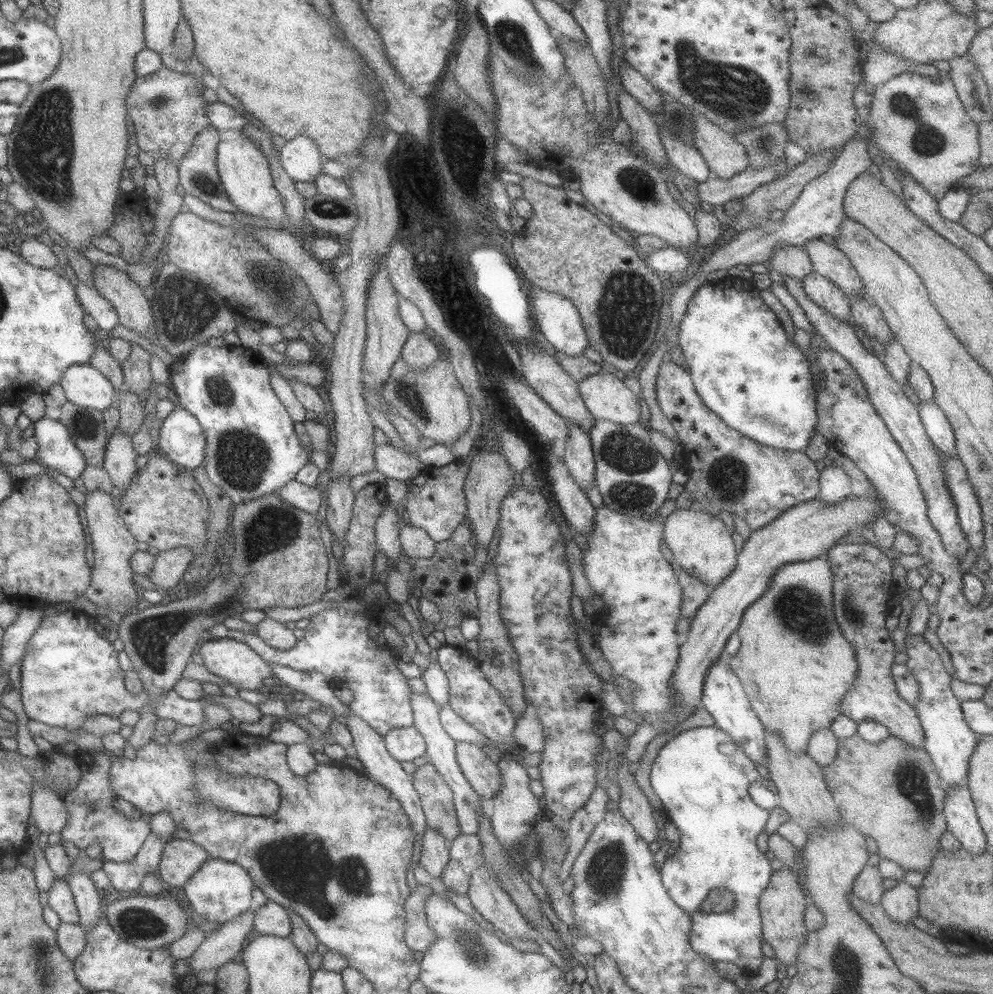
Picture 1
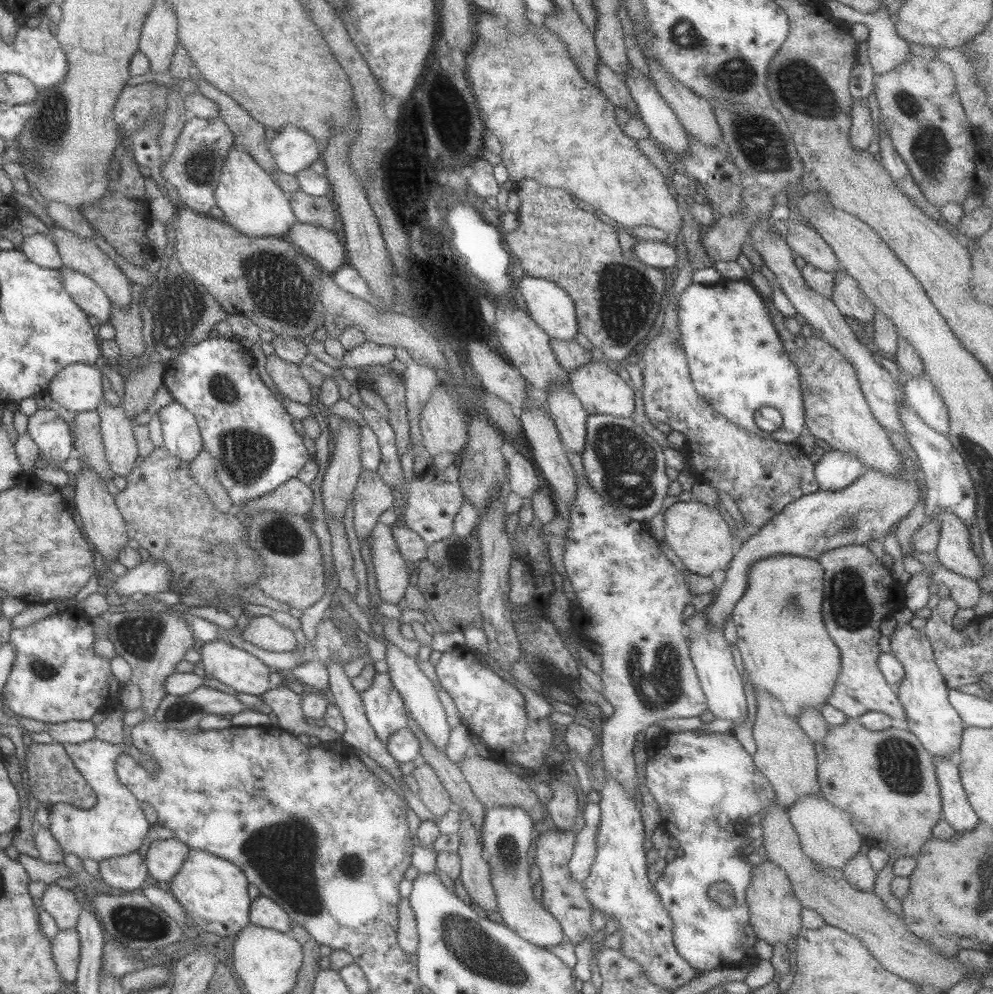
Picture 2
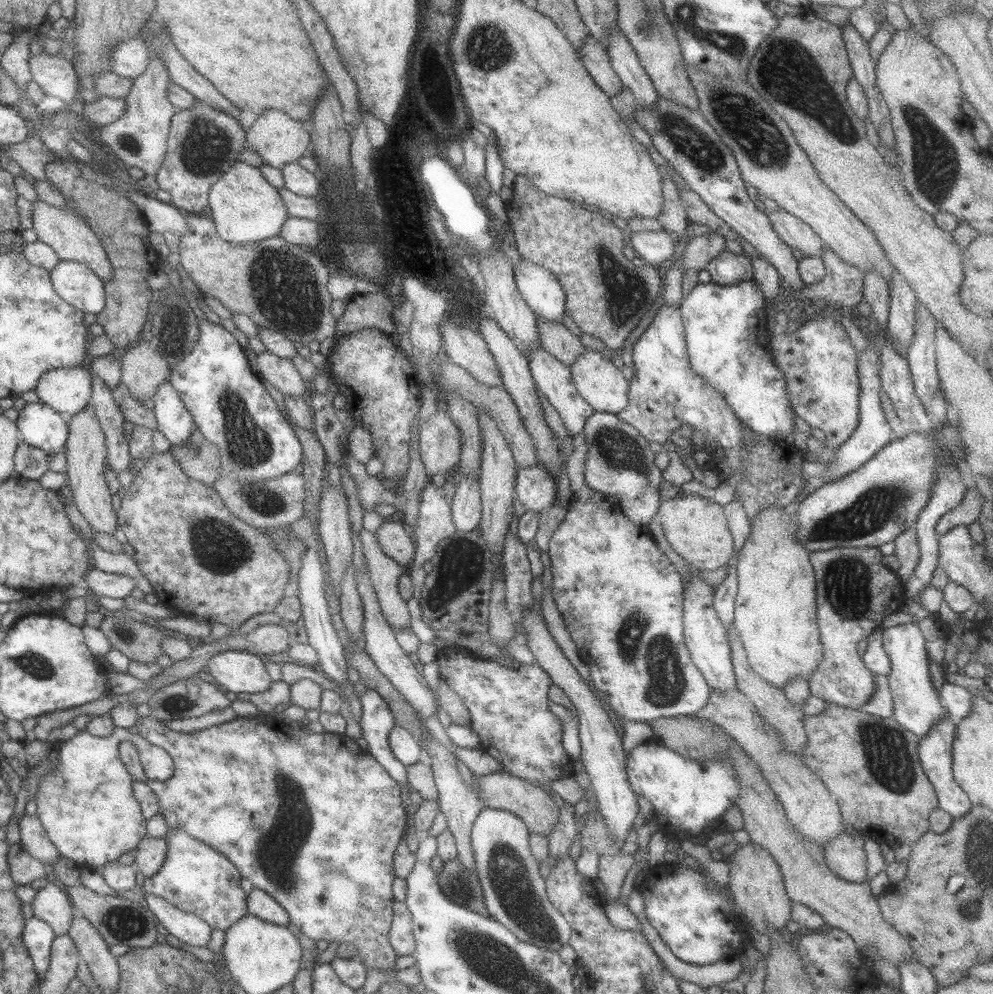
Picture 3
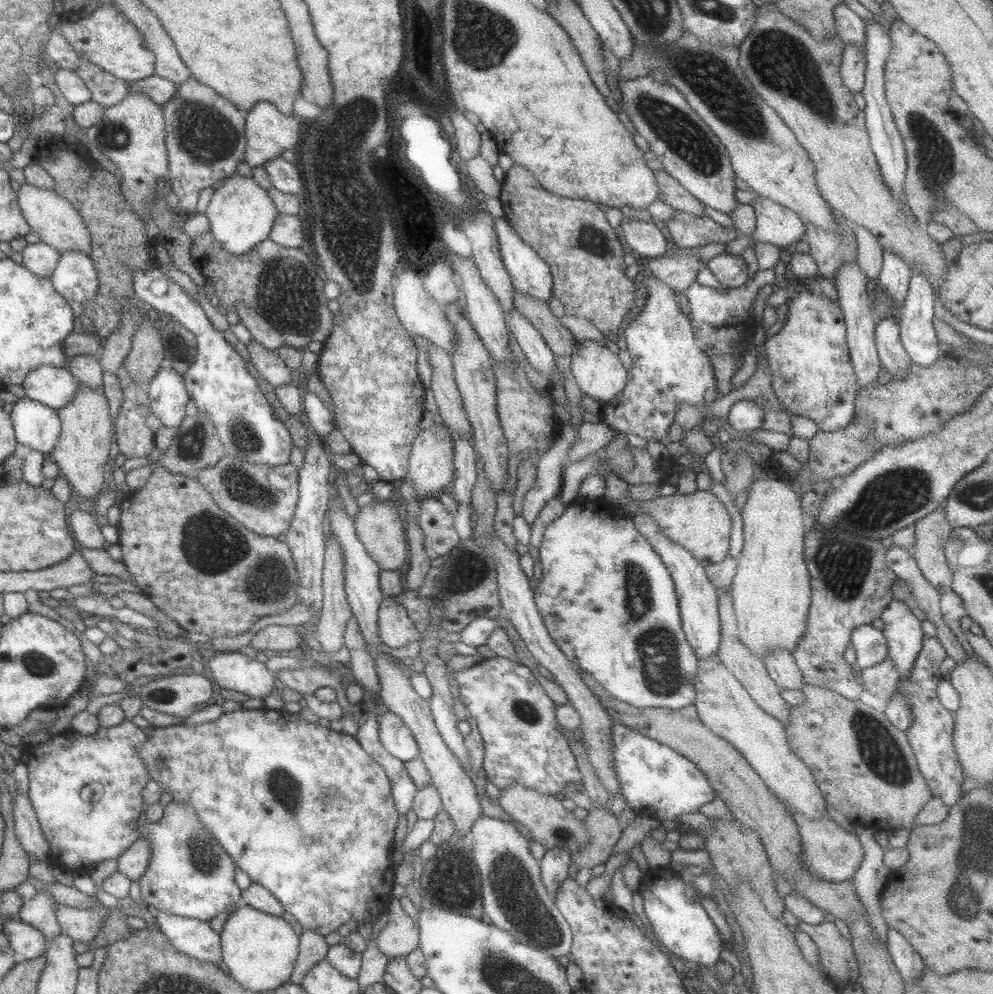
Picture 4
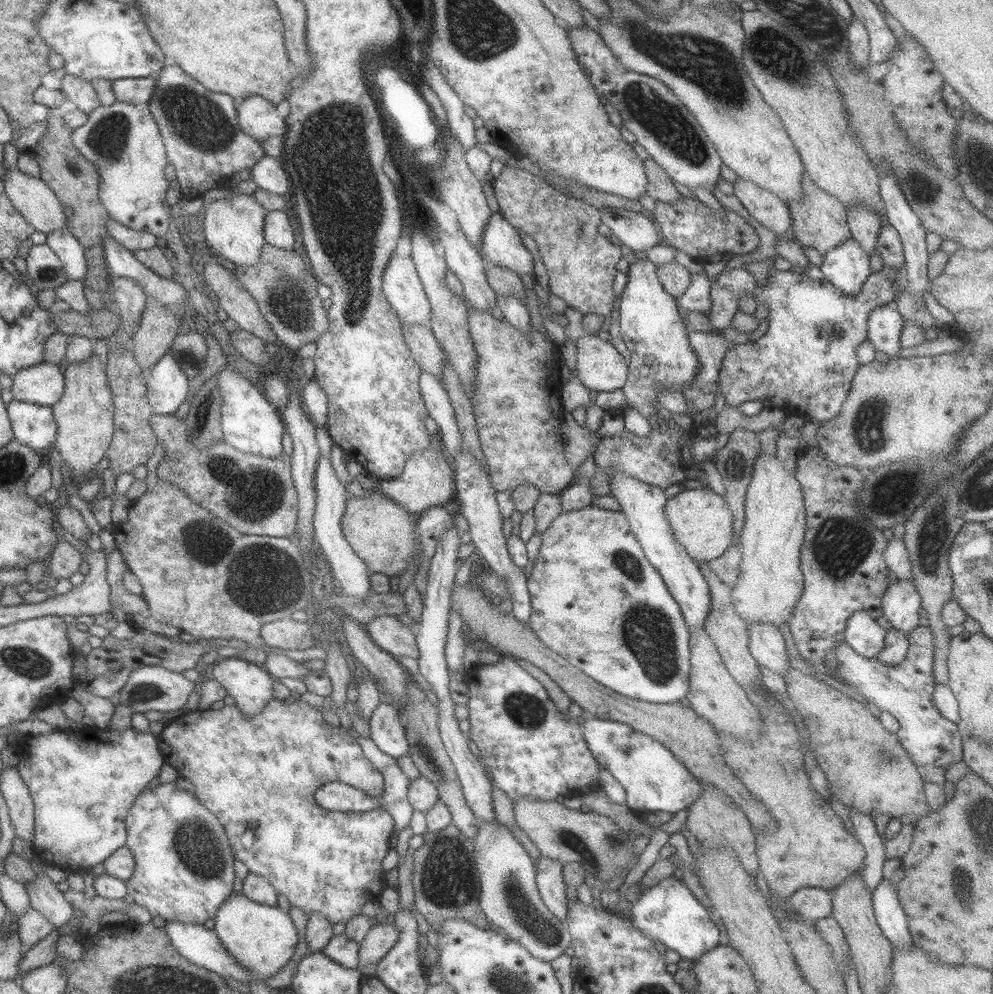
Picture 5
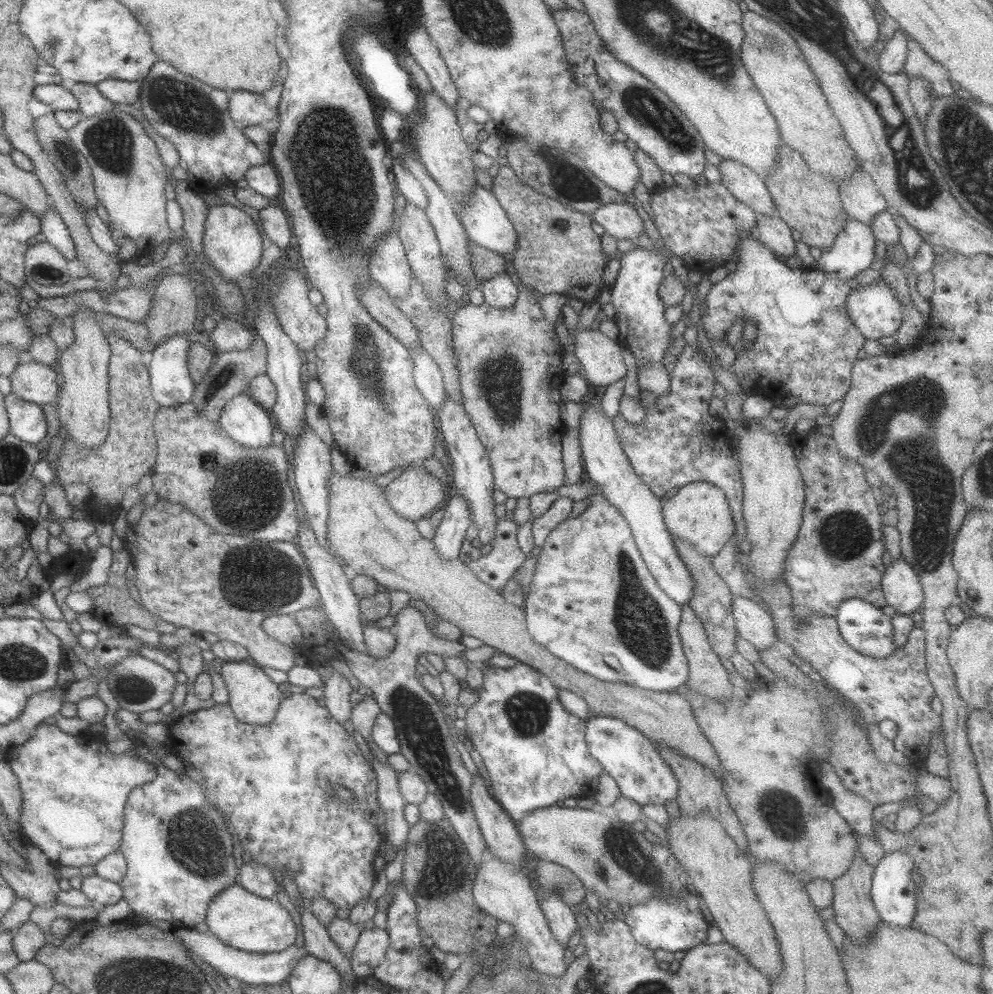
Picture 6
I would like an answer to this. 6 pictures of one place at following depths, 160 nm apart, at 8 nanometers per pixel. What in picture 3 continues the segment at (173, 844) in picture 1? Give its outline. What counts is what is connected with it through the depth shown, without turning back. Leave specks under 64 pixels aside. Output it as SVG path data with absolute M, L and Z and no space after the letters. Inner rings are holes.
M147 835L137 844L136 856L132 865L136 871L142 872L145 877L152 876L158 872L166 856L167 842L164 838Z

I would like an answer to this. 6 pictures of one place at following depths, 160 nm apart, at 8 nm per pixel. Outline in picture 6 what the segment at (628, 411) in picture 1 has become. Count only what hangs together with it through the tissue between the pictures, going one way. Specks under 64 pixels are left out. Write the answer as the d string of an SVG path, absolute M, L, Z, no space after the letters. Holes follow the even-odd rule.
M597 328L576 334L575 353L589 384L608 386L626 376L622 346L621 341L613 340Z

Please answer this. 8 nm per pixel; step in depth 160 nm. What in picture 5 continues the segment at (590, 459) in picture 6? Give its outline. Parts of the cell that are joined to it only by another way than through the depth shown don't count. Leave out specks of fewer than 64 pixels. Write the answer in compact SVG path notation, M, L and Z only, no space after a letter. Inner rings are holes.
M614 469L607 470L611 475L609 484L610 495L613 495L618 504L623 508L621 511L626 516L630 525L630 531L638 540L644 552L644 557L650 561L650 565L658 571L670 594L680 605L686 624L695 629L703 629L703 622L710 610L711 596L708 582L704 579L697 561L686 553L682 544L678 543L671 531L665 514L666 494L664 490L654 487L647 482L632 478L629 474Z

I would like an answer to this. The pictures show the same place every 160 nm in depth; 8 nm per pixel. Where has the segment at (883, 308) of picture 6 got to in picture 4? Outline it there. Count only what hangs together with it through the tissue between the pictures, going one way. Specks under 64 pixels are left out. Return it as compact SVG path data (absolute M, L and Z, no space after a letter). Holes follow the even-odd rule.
M885 317L877 323L875 341L882 366L893 377L901 379L913 362L901 341L899 324L893 317Z

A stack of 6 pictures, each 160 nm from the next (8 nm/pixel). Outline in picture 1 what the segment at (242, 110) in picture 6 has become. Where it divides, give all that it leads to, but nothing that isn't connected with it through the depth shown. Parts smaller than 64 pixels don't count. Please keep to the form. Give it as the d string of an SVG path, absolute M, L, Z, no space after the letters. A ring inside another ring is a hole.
M304 135L287 140L279 150L281 166L292 181L314 182L322 174L322 164L326 158L318 145Z

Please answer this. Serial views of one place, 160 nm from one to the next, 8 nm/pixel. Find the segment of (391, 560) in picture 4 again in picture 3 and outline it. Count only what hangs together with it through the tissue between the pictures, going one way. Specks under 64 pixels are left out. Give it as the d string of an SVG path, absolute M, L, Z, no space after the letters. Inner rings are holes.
M385 519L384 523L378 530L374 537L378 539L378 545L386 556L394 559L398 565L403 568L414 560L416 548L414 547L413 536L410 536L406 526L399 522L389 522Z

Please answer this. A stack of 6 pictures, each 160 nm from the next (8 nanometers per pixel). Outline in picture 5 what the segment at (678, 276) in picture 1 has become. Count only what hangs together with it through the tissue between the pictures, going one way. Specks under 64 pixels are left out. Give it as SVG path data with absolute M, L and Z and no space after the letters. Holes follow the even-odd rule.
M601 208L601 222L608 226L621 244L631 250L647 250L658 245L656 224L642 214L625 208Z

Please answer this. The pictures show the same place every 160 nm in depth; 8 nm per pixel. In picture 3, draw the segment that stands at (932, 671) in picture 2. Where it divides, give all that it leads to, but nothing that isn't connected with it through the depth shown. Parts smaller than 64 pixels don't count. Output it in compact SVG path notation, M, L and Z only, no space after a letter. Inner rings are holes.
M917 622L885 628L883 648L891 660L890 672L887 675L875 674L875 693L859 709L875 717L894 718L900 726L922 738L948 712L930 682L930 658Z

